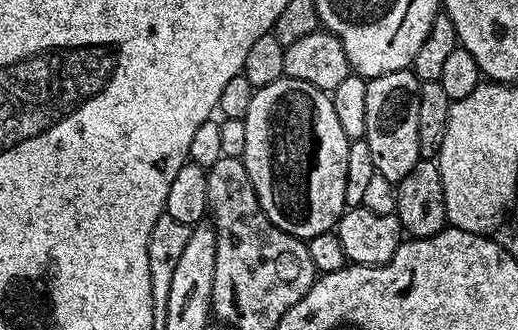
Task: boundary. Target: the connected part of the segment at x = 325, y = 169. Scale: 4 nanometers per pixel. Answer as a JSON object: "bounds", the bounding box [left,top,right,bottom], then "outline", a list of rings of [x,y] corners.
{"bounds":[241,76,351,239],"outline":[[[284,76],[276,83],[268,83],[268,87],[254,90],[254,98],[244,120],[248,139],[244,142],[241,159],[246,164],[248,179],[252,179],[252,187],[260,199],[264,215],[268,215],[280,231],[293,237],[309,239],[331,232],[346,209],[344,183],[348,175],[351,140],[344,135],[340,119],[336,119],[336,107],[332,107],[330,93],[312,87],[312,83],[300,83],[300,79]]]}

